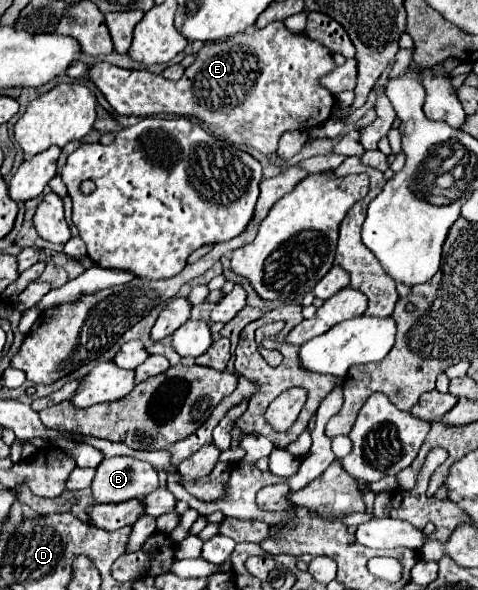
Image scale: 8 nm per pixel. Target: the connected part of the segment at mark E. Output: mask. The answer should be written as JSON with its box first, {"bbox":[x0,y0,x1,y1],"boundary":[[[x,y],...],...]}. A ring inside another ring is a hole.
{"bbox":[89,21,335,155],"boundary":[[[273,21],[263,29],[249,29],[237,33],[225,41],[203,43],[197,51],[191,67],[185,69],[179,81],[167,81],[163,75],[155,75],[149,71],[131,71],[121,69],[109,63],[95,63],[89,69],[89,79],[103,91],[111,107],[119,115],[135,115],[135,117],[151,117],[159,113],[177,115],[177,117],[193,117],[207,125],[207,129],[233,145],[249,145],[269,155],[277,151],[277,141],[287,131],[309,131],[325,123],[331,117],[335,97],[329,89],[321,85],[321,79],[335,69],[333,53],[327,51],[325,45],[303,33],[291,33],[283,21]]]}

